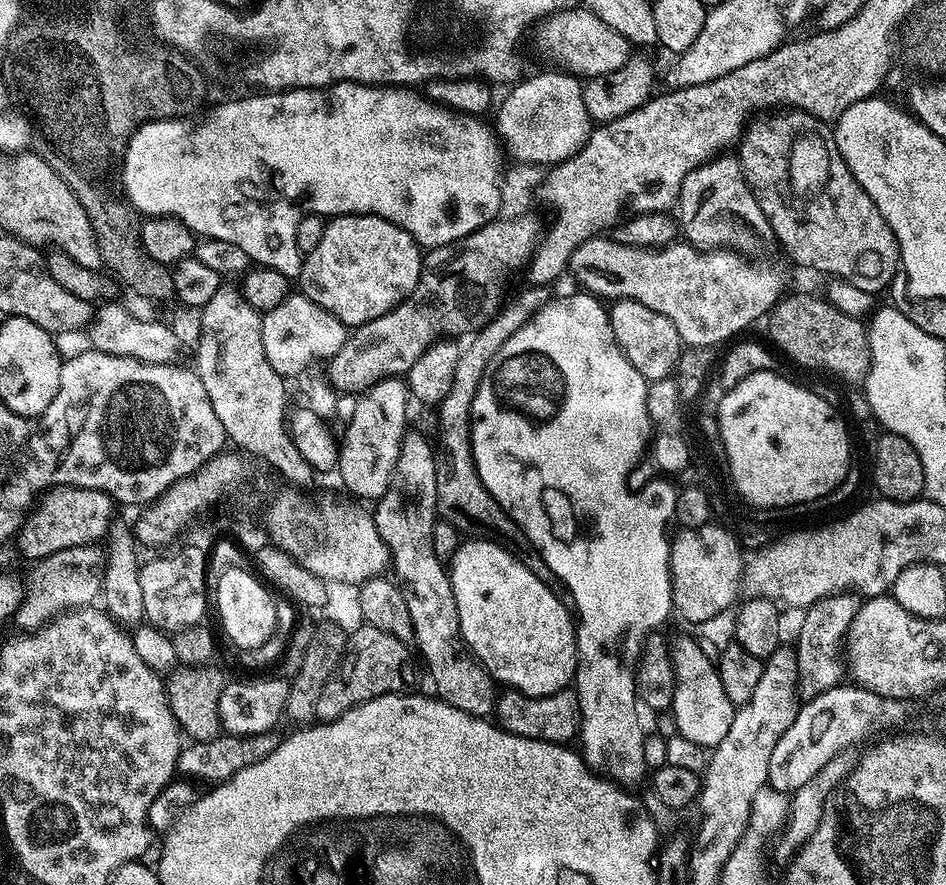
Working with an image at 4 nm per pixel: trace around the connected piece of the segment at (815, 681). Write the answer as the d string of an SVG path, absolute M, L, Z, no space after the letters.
M852 594L827 596L808 605L794 645L796 690L801 697L811 698L831 688L837 688L845 679L848 631L860 606L861 601Z

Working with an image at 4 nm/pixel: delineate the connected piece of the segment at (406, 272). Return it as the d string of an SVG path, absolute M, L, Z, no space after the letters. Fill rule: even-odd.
M333 216L325 223L324 233L318 242L315 250L310 250L303 257L300 266L300 275L298 283L300 283L299 291L306 298L310 298L314 302L318 302L318 306L322 306L322 310L330 310L330 314L334 314L334 318L338 318L343 324L347 324L349 329L355 330L361 324L370 322L374 318L382 318L387 316L390 310L394 310L394 306L398 306L405 298L418 286L420 281L420 270L422 267L422 249L406 230L402 230L396 224L384 220L380 216Z

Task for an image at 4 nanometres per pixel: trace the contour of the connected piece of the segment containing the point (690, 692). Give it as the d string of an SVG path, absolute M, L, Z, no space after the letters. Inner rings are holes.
M684 638L671 649L672 667L675 670L675 690L672 694L672 706L670 713L675 718L678 734L684 738L702 745L703 748L711 749L718 742L726 738L727 731L730 730L733 722L733 714L736 706L727 698L723 689L719 667L706 656L703 648L692 638Z

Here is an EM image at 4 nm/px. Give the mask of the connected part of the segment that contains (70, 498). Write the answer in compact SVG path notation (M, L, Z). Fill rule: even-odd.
M55 487L47 491L31 509L19 533L18 548L20 540L20 548L26 555L41 557L54 554L58 550L66 550L70 546L103 541L103 536L112 524L112 507L114 501L109 493L94 489Z

